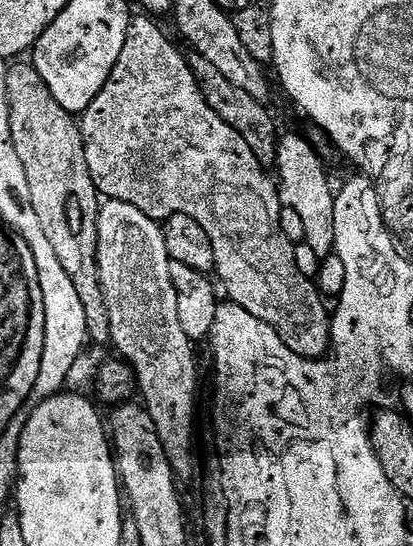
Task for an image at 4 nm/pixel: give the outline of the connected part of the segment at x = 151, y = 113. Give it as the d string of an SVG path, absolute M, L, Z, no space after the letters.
M134 17L129 23L123 52L119 52L119 60L115 64L107 84L103 84L99 96L95 96L95 100L91 100L91 104L79 118L81 134L85 138L87 168L91 172L91 180L95 180L98 195L115 202L135 204L135 208L139 208L139 212L143 212L152 222L158 224L164 224L168 218L176 214L191 216L191 220L199 220L199 224L206 230L207 236L211 236L211 248L215 248L215 260L217 261L215 274L216 277L221 277L221 282L225 285L226 292L229 293L227 295L228 301L234 302L239 308L247 308L247 312L251 312L251 316L263 320L263 324L271 327L287 344L287 348L291 349L291 352L295 352L296 355L304 358L324 357L330 351L333 337L331 313L329 314L328 308L325 307L327 302L318 283L314 279L303 276L303 272L299 272L299 264L295 264L295 244L291 240L287 240L287 236L283 236L283 228L281 227L283 203L278 183L271 177L270 171L261 165L255 152L251 152L247 140L243 140L243 136L239 136L239 132L235 132L235 128L231 128L231 124L224 122L213 111L211 104L207 104L201 86L193 74L192 65L187 61L187 58L185 62L184 56L177 51L176 44L153 23L156 21L152 17L137 17Z

